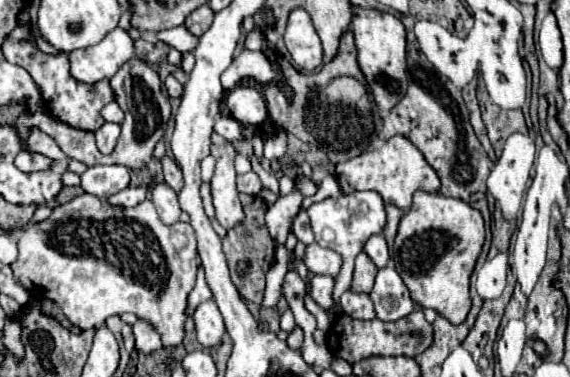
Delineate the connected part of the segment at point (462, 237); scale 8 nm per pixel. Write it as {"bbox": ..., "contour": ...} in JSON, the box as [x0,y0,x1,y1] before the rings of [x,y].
{"bbox":[393,190,485,324],"contour":[[[423,190],[413,194],[411,210],[401,218],[399,232],[393,244],[393,260],[397,264],[397,272],[403,278],[405,286],[411,292],[411,298],[423,308],[433,308],[441,316],[445,316],[451,324],[461,324],[471,310],[471,294],[469,294],[469,278],[475,268],[475,262],[481,254],[485,242],[485,222],[479,210],[471,208],[467,202],[459,198],[447,198],[441,194],[427,194]]]}

